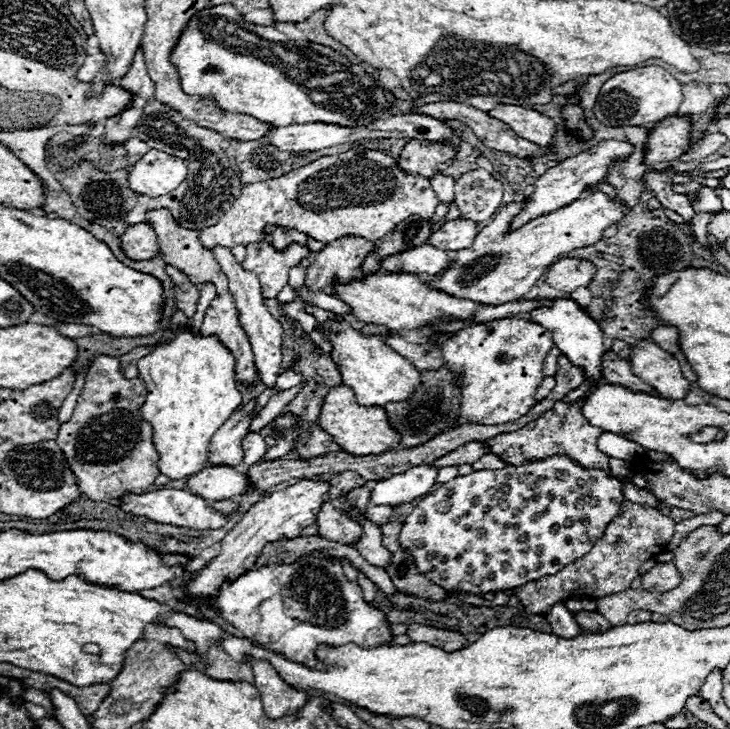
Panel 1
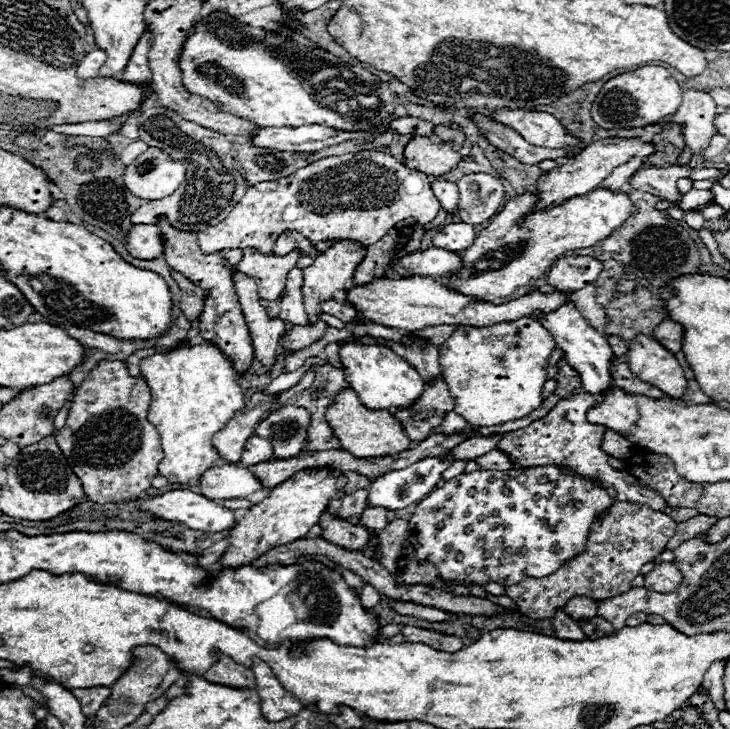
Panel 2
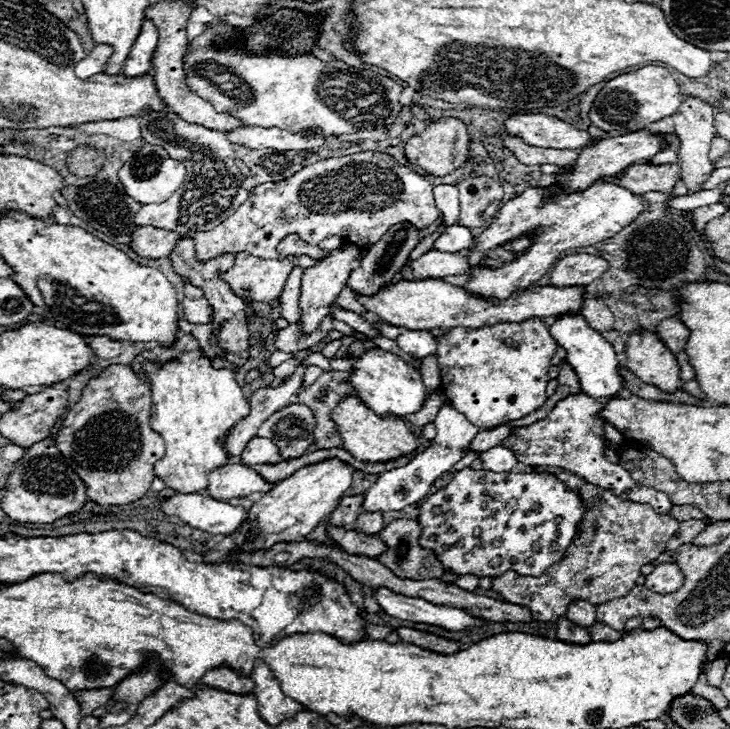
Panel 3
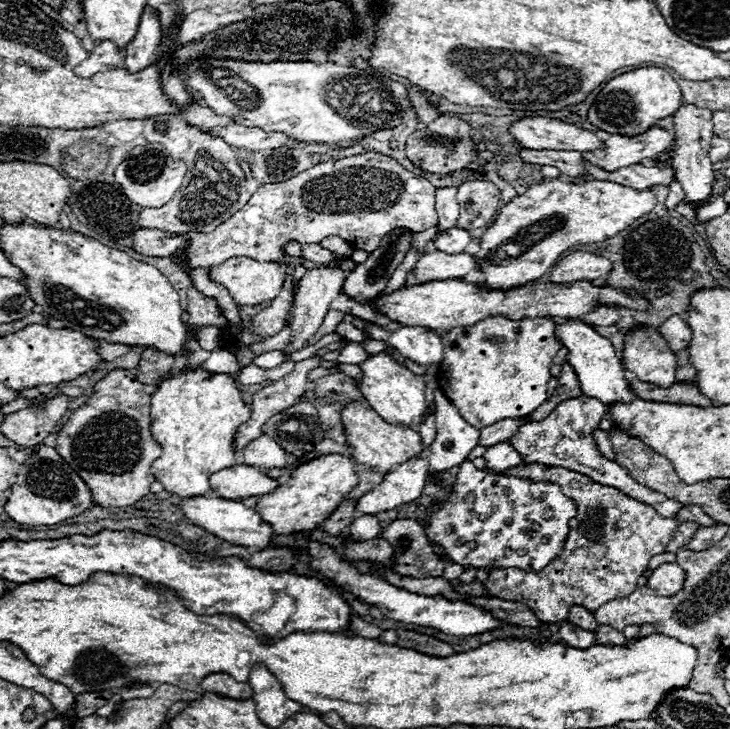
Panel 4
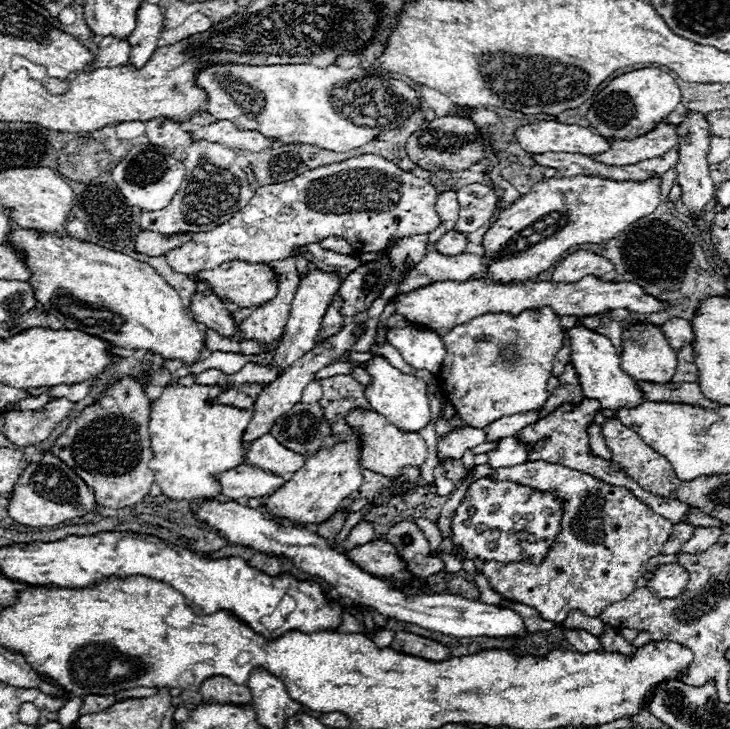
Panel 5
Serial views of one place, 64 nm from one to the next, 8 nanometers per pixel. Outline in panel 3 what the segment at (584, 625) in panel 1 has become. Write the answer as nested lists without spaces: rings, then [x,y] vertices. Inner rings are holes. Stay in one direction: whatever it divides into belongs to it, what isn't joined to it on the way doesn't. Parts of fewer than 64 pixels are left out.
[[[594,622],[594,626],[588,628],[588,634],[592,636],[594,642],[600,642],[600,640],[618,640],[622,636],[622,632],[616,632],[616,630],[608,628],[608,624],[600,624],[600,622]]]

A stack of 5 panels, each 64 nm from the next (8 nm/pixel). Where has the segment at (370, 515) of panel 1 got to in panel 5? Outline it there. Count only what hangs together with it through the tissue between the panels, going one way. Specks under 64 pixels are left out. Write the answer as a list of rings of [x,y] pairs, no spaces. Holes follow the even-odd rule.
[[[362,520],[362,522],[358,522],[358,524],[350,530],[350,534],[348,534],[348,538],[342,542],[342,548],[340,548],[340,550],[342,550],[342,552],[348,552],[350,548],[356,548],[356,546],[366,544],[366,542],[370,542],[370,540],[374,540],[374,524]]]

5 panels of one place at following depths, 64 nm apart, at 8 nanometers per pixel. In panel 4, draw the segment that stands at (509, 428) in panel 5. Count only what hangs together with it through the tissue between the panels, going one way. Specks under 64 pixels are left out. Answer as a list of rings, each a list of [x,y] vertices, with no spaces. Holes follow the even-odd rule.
[[[518,418],[518,420],[500,420],[498,424],[492,424],[488,428],[482,428],[480,432],[480,446],[492,446],[492,444],[498,444],[500,440],[508,440],[510,436],[514,436],[520,428],[520,424],[524,422],[524,418]]]

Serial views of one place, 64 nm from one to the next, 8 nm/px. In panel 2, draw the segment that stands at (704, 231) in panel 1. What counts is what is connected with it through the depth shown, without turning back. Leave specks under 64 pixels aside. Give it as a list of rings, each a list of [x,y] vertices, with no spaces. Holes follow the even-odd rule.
[[[689,211],[684,214],[683,220],[694,230],[699,231],[703,228],[705,219],[696,211]]]

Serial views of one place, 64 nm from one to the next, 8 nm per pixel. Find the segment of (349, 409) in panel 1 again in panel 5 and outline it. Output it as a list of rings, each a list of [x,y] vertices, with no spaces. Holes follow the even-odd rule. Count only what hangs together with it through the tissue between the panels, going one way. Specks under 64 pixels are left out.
[[[356,408],[356,412],[350,412],[346,416],[346,420],[348,420],[348,424],[352,424],[354,434],[360,438],[360,464],[364,468],[392,478],[392,476],[398,476],[404,466],[422,466],[424,464],[428,450],[426,450],[426,444],[420,438],[420,434],[416,434],[416,432],[404,434],[404,432],[400,432],[400,428],[390,424],[378,412],[364,410],[364,408]]]

